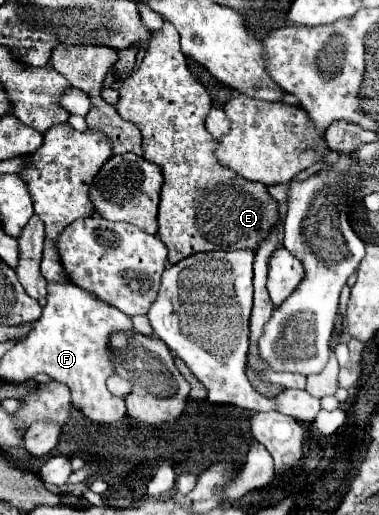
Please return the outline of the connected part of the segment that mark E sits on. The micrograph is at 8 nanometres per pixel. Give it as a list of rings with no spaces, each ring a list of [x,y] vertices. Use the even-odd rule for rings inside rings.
[[[164,20],[162,28],[150,34],[150,40],[144,48],[146,54],[140,68],[136,70],[136,74],[128,76],[128,80],[120,88],[118,114],[138,126],[138,130],[142,132],[144,158],[162,168],[164,184],[158,210],[158,238],[168,248],[168,262],[176,264],[182,258],[204,250],[256,250],[264,234],[274,226],[278,218],[278,202],[270,198],[264,184],[242,180],[242,176],[224,168],[216,160],[214,148],[218,146],[218,142],[204,128],[204,120],[212,102],[206,88],[188,70],[186,58],[180,50],[180,36],[174,30],[174,24]]]

